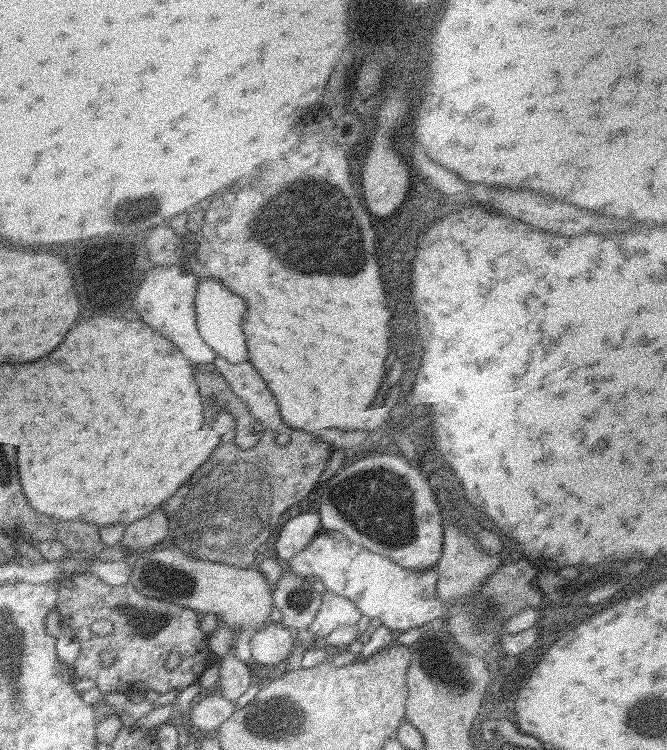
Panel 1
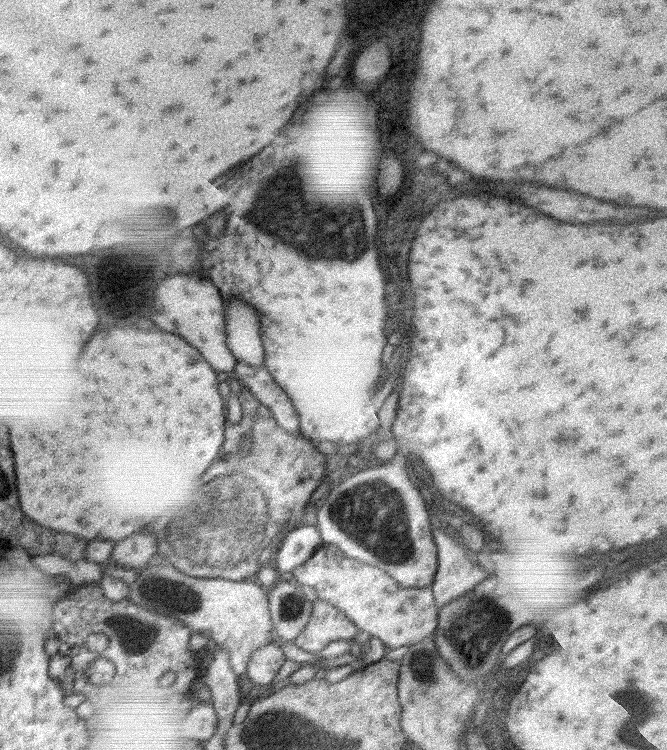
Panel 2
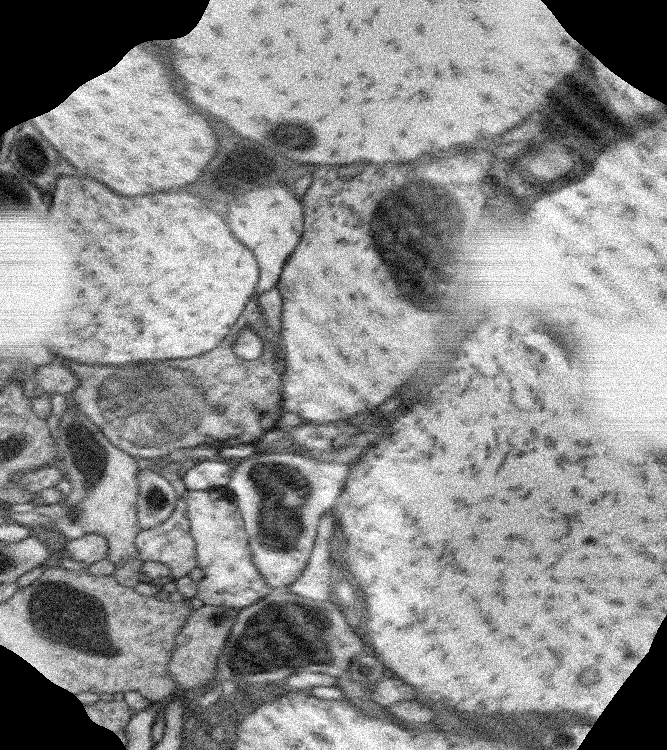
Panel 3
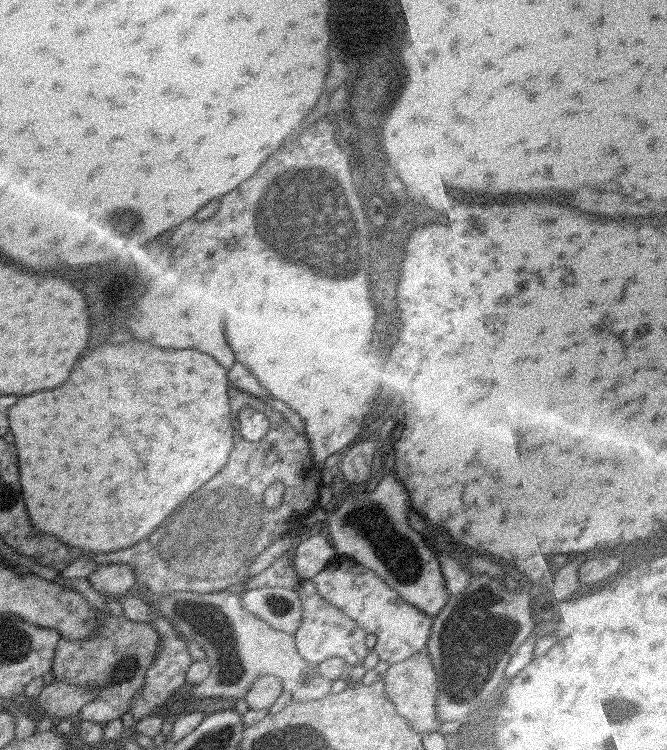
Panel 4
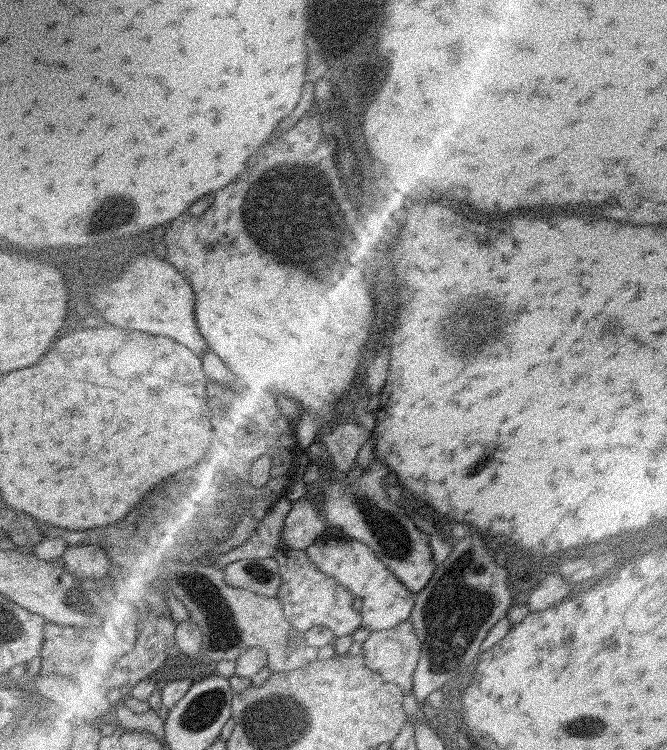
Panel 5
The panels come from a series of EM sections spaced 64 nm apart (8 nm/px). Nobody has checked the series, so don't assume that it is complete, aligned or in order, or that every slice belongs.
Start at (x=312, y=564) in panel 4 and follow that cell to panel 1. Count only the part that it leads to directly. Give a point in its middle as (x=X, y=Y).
(x=296, y=534)

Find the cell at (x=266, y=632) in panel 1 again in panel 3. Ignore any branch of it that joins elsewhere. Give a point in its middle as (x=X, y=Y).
(x=90, y=549)

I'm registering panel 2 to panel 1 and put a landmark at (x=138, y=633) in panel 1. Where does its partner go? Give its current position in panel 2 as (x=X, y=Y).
(x=134, y=646)

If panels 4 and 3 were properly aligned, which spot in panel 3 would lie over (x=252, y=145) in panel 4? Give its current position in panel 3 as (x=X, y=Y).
(x=414, y=131)

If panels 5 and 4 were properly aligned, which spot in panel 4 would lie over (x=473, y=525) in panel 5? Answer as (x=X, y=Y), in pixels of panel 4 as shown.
(x=488, y=557)

